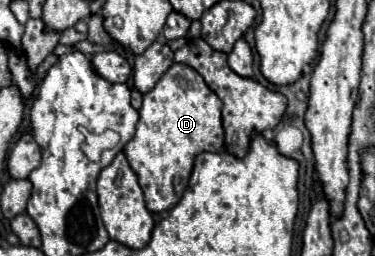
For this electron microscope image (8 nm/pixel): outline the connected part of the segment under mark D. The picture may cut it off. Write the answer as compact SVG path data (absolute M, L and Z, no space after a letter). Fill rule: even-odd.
M173 63L157 85L143 95L135 137L125 145L125 157L139 177L147 209L169 211L187 189L193 161L199 153L223 151L223 123L219 97L205 85L203 77L189 65Z

